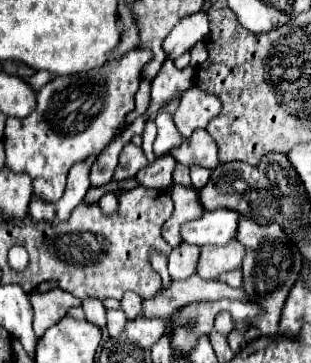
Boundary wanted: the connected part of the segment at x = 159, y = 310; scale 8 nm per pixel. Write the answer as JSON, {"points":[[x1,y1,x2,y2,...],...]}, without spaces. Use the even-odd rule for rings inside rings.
{"points":[[192,275,186,281,172,281,170,289,156,293,152,299,142,301,144,317,172,317,176,309,184,309,192,303,212,303,212,301,248,301,244,289,232,289,222,281,206,281]]}

